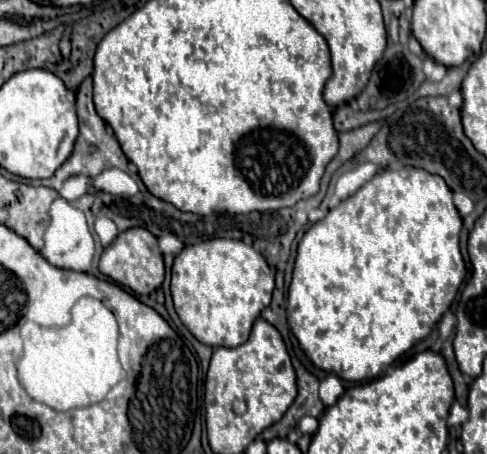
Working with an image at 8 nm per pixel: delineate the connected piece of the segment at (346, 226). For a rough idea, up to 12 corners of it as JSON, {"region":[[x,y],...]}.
{"region":[[388,169],[298,243],[288,323],[374,379],[466,275],[438,175]]}

